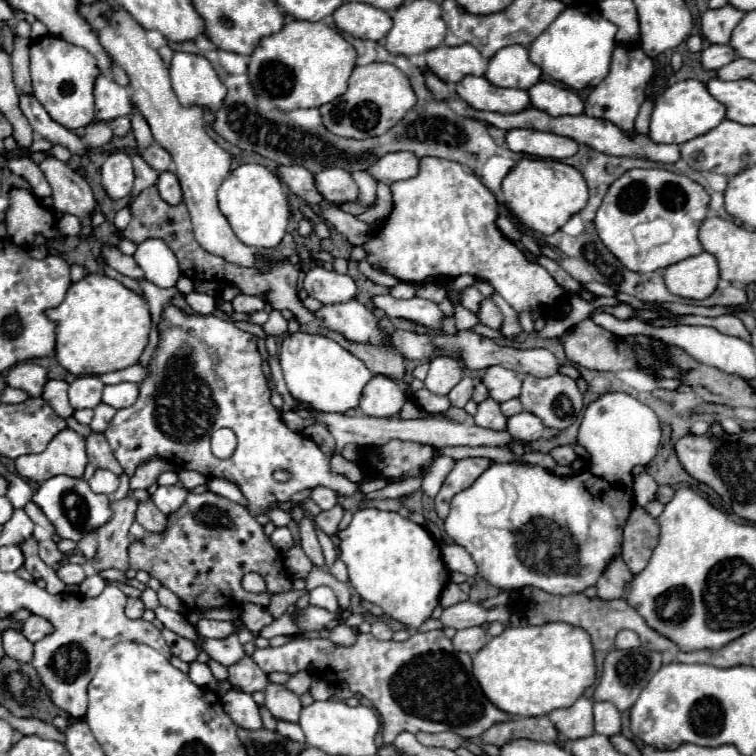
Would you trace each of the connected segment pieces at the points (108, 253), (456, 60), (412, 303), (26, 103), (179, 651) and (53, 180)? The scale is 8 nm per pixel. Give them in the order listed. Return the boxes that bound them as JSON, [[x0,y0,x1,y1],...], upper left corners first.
[[103,247,143,281],[425,45,489,83],[371,295,445,329],[19,93,85,153],[162,628,199,663],[39,157,95,237]]

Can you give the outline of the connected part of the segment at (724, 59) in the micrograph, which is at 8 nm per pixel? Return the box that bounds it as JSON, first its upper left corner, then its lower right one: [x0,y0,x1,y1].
[701,45,735,69]

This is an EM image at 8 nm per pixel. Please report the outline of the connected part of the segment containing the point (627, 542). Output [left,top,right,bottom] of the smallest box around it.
[621,505,659,575]

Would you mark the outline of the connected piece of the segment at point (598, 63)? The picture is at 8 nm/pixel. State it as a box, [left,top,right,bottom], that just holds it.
[529,3,617,91]

